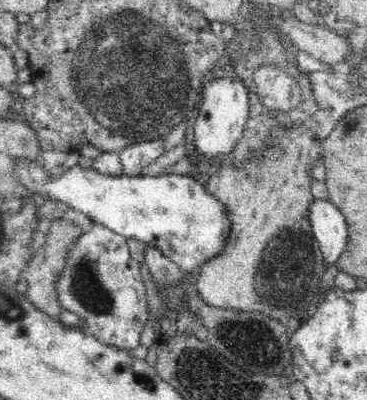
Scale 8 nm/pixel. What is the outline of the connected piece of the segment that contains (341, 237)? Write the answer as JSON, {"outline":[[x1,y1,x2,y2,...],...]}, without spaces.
{"outline":[[314,199,309,204,307,215,326,265,335,265,342,251,345,251,348,236,342,212,338,212,338,208,334,208,328,199]]}

